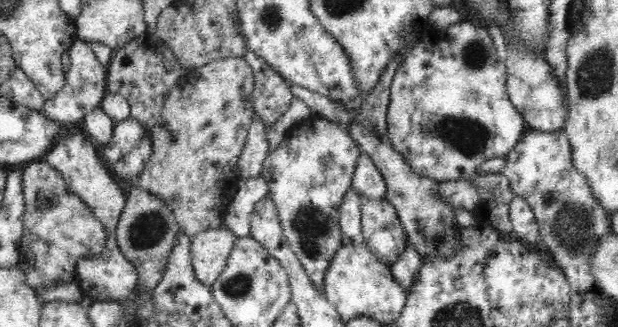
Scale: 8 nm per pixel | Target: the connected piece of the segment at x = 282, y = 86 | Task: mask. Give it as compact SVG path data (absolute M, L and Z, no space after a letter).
M247 51L242 56L252 67L254 90L252 106L264 126L272 126L288 110L293 99L285 78L263 58Z

